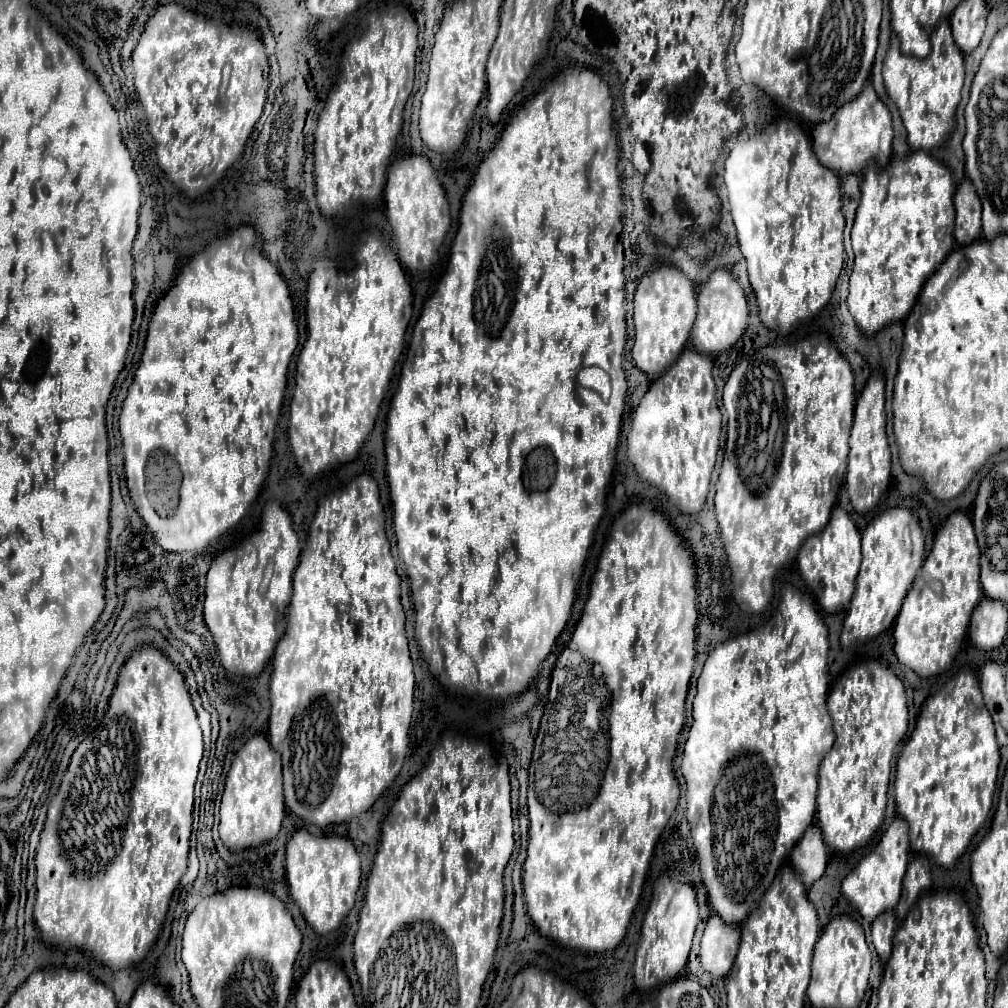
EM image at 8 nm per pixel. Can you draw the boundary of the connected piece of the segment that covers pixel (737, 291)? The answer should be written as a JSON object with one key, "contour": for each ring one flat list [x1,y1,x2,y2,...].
{"contour":[[716,269,706,283,700,285,698,295,698,317,692,329,692,345,698,353,718,355,730,349,746,331,748,323,748,303,740,281,728,269]]}

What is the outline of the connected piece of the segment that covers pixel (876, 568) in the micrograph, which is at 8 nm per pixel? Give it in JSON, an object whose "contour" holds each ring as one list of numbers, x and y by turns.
{"contour":[[890,507,874,517,862,531,862,567,856,577,856,591,848,605,842,631,842,645,878,637,896,619,902,601,924,559,924,535,918,515,906,507]]}

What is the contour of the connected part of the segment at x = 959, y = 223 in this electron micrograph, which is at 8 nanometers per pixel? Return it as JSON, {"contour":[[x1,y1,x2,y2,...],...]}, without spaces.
{"contour":[[966,177,954,195,956,227,954,237,958,245,968,245,982,237,982,203,974,191,974,185]]}

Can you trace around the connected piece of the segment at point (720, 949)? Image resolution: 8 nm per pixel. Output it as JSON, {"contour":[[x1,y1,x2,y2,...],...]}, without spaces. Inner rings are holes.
{"contour":[[710,913,700,941,702,967,714,977,724,977,738,953,740,925,726,925,716,913]]}

